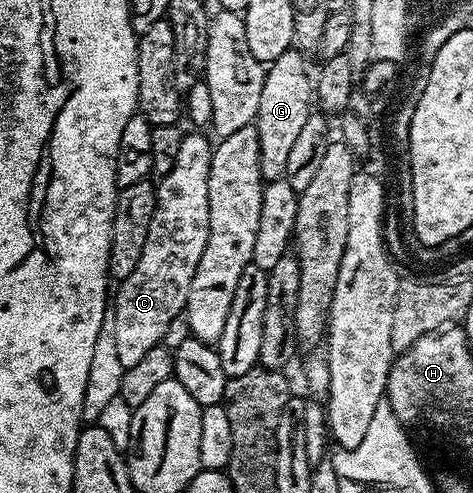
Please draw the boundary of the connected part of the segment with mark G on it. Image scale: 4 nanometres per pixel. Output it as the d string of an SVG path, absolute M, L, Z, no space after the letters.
M289 49L264 72L262 98L258 100L254 126L258 129L260 175L265 183L284 178L298 132L306 125L306 117L314 111L314 79L311 74L308 76L308 63L303 58L307 59L299 50Z

